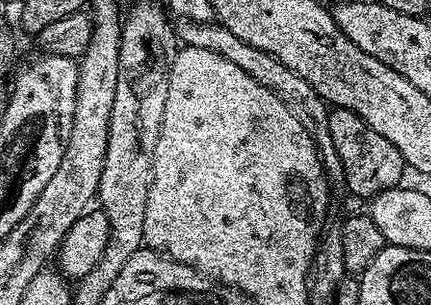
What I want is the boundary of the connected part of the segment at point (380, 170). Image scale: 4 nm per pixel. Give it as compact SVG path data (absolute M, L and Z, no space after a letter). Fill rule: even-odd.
M332 108L328 110L328 131L334 140L334 148L340 157L344 169L342 181L360 198L371 200L384 190L391 190L401 185L400 177L406 173L406 167L398 148L378 136L370 124L366 124L354 112Z

